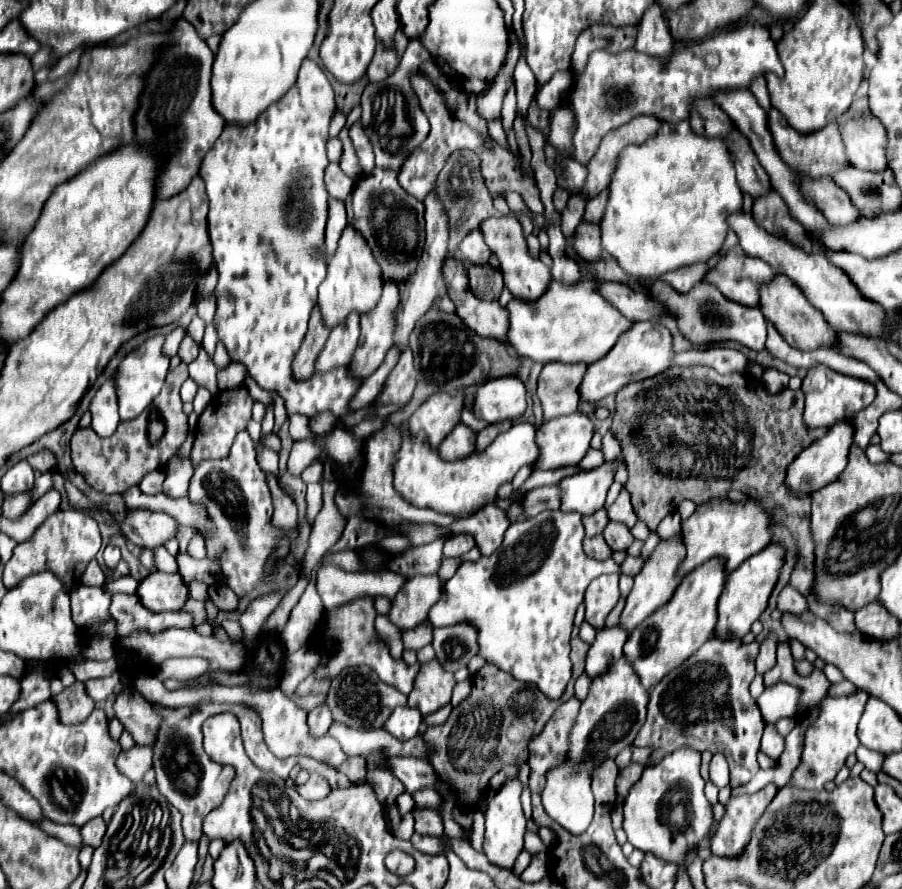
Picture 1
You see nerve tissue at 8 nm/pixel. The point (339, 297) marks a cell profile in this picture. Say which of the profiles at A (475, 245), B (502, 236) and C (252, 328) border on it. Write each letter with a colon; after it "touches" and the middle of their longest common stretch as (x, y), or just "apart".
A: apart
B: apart
C: touches (321, 282)

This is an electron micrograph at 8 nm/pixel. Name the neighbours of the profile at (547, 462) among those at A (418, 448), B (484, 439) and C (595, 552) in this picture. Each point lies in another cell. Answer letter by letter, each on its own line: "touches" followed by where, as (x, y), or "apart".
A: touches (537, 445)
B: apart
C: apart

